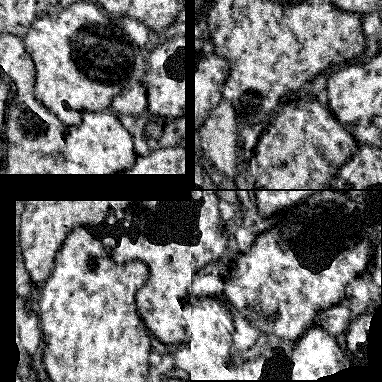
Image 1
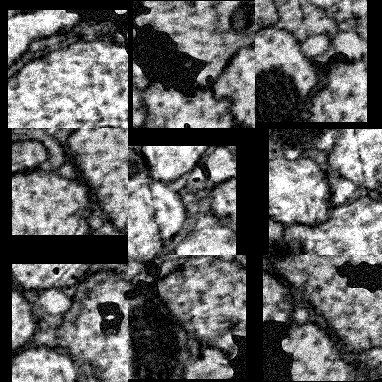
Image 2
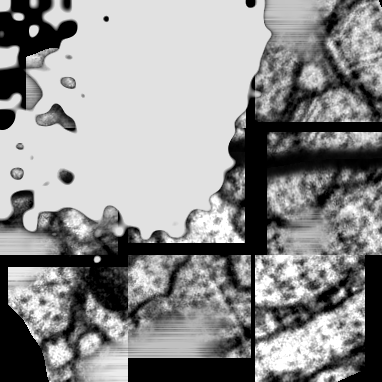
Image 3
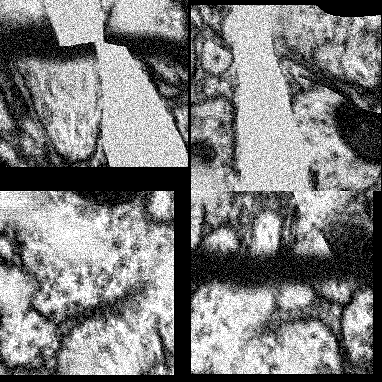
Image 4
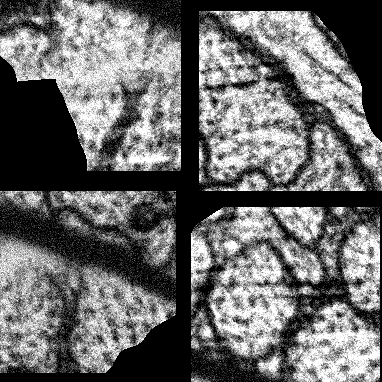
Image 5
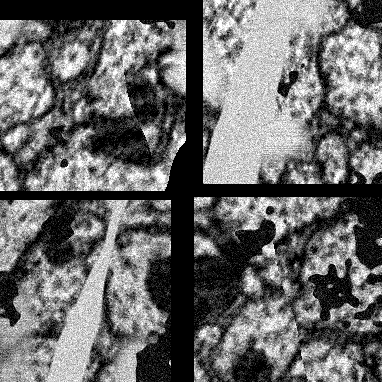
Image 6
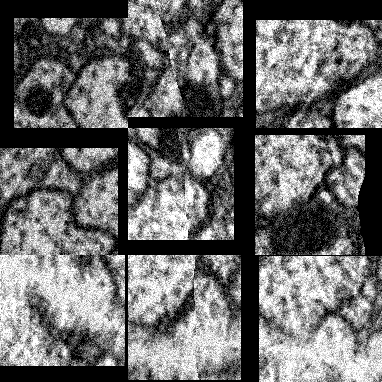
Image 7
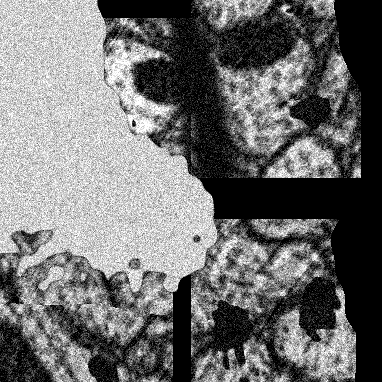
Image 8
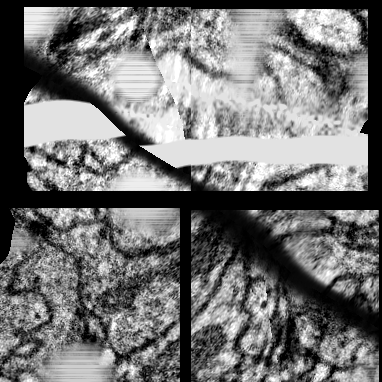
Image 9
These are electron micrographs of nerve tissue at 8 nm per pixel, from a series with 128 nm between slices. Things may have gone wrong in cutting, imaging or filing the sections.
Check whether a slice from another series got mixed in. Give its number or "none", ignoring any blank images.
9

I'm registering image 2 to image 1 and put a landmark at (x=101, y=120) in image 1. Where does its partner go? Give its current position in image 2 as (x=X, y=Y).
(x=220, y=119)

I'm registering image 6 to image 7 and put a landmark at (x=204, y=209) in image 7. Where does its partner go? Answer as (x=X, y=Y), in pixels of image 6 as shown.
(x=41, y=109)

